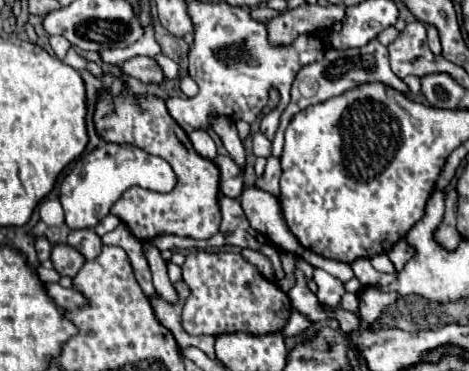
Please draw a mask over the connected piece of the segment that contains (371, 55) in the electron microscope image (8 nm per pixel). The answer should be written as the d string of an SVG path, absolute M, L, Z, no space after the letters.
M373 39L369 45L365 47L359 47L359 49L345 49L345 51L337 51L333 47L329 47L325 51L325 57L323 61L317 61L317 63L311 63L311 65L305 65L297 77L295 77L295 83L293 83L293 89L291 89L291 103L287 106L287 109L283 111L279 127L272 141L272 156L280 158L283 146L284 146L284 134L287 129L293 115L309 105L315 105L315 103L323 103L331 97L337 97L353 87L359 87L359 85L365 85L365 83L383 83L387 87L393 87L395 91L403 91L407 93L407 85L395 77L395 73L391 71L389 67L389 61L387 61L387 47L381 45L377 39Z

